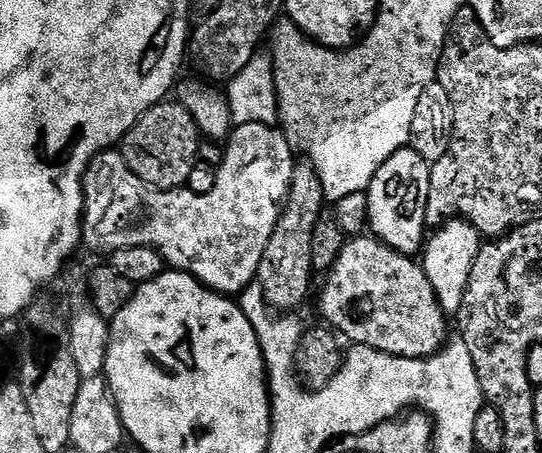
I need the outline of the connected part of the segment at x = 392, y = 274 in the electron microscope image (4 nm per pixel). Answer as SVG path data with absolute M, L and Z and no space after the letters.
M375 237L349 238L325 279L320 291L323 322L348 338L349 344L361 343L403 359L429 359L450 338L449 316L440 307L423 266Z

